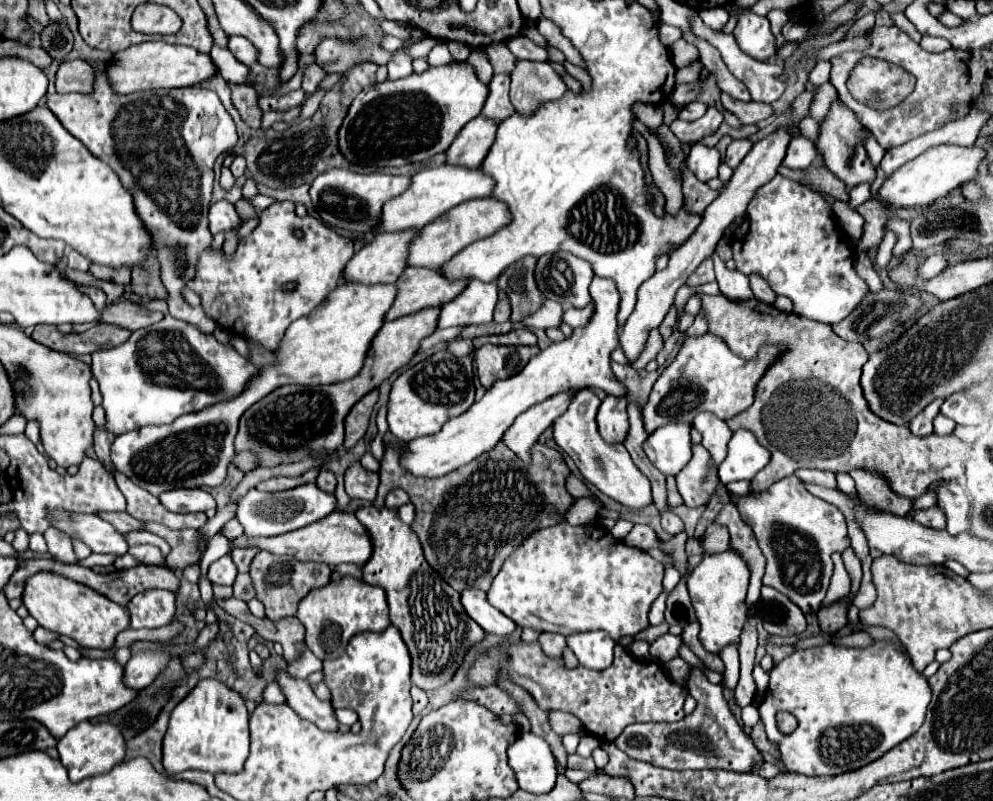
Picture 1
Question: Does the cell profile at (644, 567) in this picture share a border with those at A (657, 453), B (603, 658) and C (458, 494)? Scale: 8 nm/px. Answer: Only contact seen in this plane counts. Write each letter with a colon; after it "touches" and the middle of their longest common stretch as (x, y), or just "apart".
A: apart
B: touches (593, 630)
C: touches (520, 545)

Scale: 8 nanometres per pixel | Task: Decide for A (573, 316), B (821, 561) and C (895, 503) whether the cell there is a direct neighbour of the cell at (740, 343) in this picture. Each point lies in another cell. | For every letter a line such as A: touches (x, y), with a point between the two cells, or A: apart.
A: apart
B: touches (771, 484)
C: touches (885, 477)

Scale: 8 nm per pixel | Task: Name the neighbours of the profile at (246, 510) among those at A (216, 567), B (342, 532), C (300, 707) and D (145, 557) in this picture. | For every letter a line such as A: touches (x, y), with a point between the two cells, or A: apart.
A: apart
B: touches (289, 531)
C: apart
D: apart

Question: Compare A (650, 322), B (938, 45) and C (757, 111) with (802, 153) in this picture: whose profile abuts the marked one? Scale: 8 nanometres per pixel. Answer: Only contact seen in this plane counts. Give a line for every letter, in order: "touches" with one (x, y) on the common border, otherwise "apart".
A: touches (786, 150)
B: apart
C: apart

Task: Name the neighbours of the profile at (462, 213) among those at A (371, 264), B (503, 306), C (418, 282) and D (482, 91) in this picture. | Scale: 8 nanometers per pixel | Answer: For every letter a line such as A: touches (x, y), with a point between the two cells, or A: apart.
A: touches (409, 247)
B: apart
C: touches (424, 267)
D: apart

